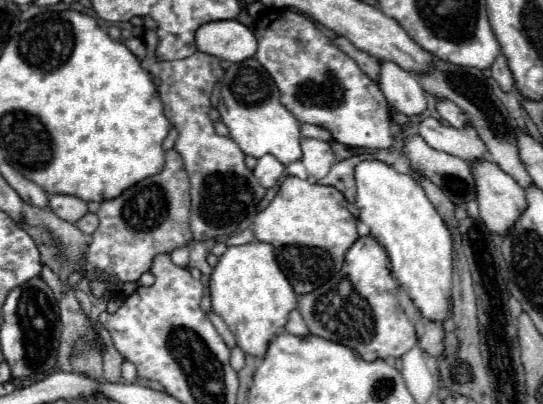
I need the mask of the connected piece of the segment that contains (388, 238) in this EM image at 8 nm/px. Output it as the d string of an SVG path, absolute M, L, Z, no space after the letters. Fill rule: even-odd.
M360 162L356 166L356 188L358 220L362 220L370 228L370 234L386 248L390 270L402 292L414 302L424 318L444 322L452 298L452 238L444 220L414 176L398 174L384 162Z

